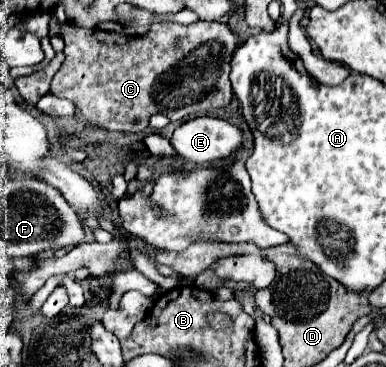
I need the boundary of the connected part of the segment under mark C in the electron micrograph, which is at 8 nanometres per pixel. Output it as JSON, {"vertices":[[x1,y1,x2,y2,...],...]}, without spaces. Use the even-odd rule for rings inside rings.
{"vertices":[[56,17,50,19,50,35,64,37,64,63,58,73,52,77,50,93,62,99,70,99,78,113,94,127,106,131,124,131,124,133,140,133,150,123,150,101,152,115,164,113,170,121,188,119,194,115,204,115,212,107,228,107,232,99,230,87,230,61,238,47,238,33,228,23,204,23,196,21,190,25,178,23,154,23,148,33,130,37,124,33,110,33,102,29,80,29,72,25,60,25]]}

